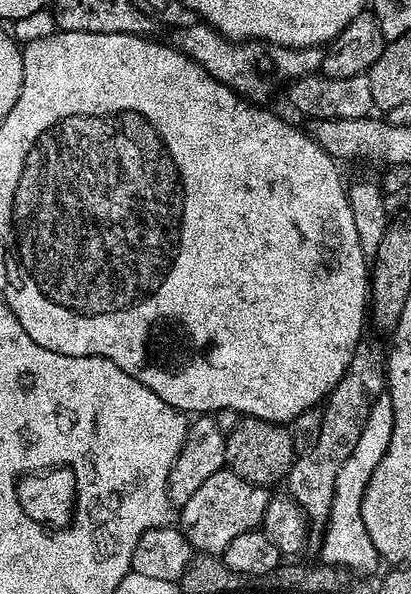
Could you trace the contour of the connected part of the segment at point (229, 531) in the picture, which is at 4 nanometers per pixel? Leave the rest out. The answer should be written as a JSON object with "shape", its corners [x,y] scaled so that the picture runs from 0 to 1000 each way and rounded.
{"shape":[[[543,790],[516,796],[467,837],[438,855],[443,867],[428,875],[428,886],[462,912],[465,923],[494,936],[538,936],[540,928],[584,897],[616,894],[630,886],[647,862],[652,833],[640,822],[599,813],[572,793]]]}

